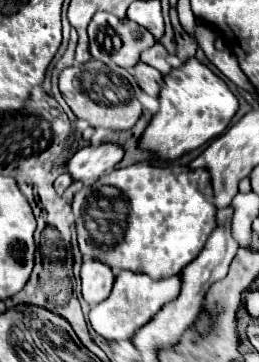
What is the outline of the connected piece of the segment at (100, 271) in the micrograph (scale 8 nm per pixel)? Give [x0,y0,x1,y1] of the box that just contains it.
[81,260,113,306]

